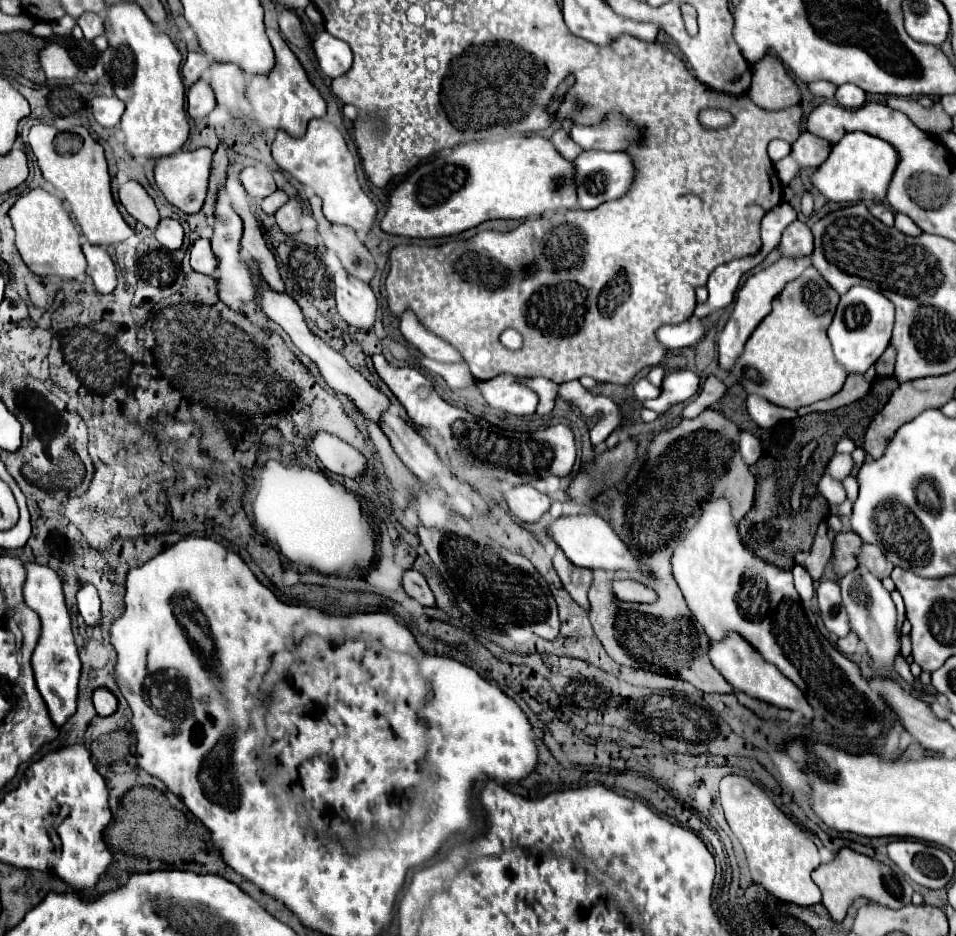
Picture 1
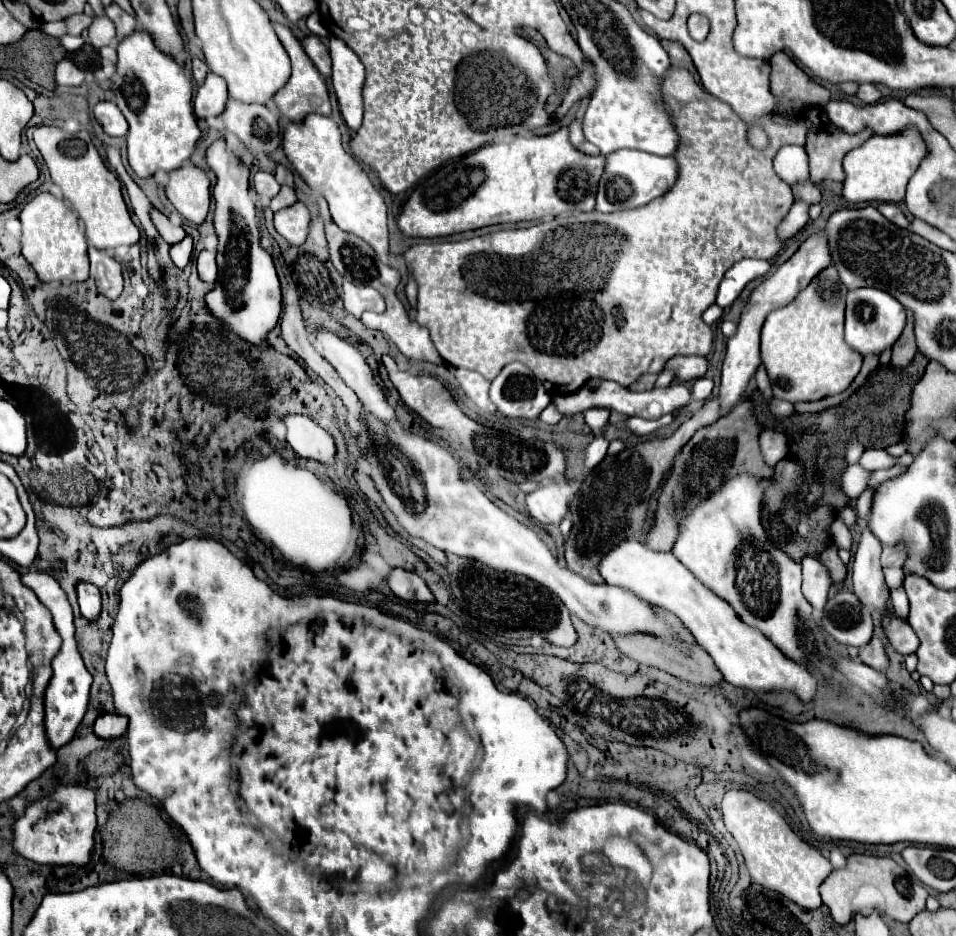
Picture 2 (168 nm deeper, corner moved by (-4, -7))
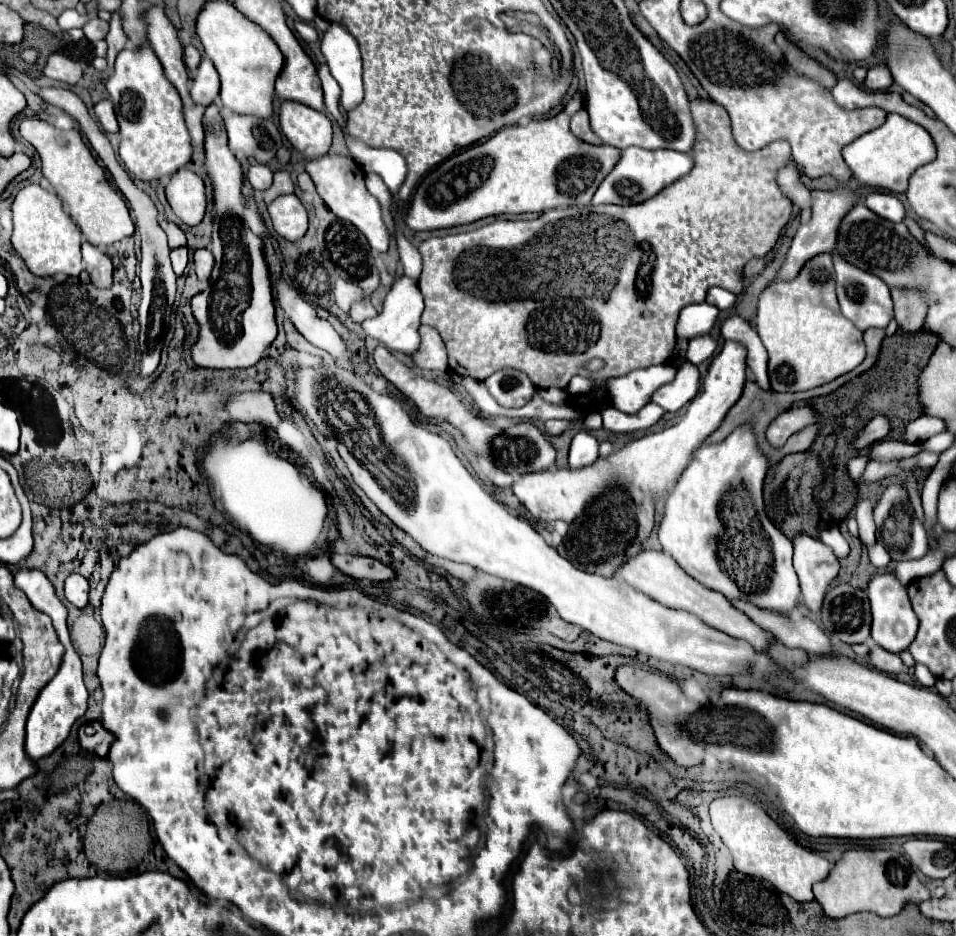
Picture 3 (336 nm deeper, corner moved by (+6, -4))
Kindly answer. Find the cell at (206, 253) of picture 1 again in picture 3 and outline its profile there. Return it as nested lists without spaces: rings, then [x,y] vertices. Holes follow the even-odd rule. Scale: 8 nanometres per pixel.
[[[205,248],[195,250],[193,262],[195,262],[197,278],[199,278],[201,282],[207,282],[207,280],[209,280],[209,274],[211,274],[211,268],[213,268],[213,254],[211,254],[209,250],[205,250]]]

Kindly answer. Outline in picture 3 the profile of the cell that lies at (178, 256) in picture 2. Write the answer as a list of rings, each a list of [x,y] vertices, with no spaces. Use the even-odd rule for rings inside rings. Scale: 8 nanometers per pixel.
[[[181,246],[181,248],[175,248],[171,250],[171,262],[173,262],[173,272],[179,276],[183,274],[185,266],[187,266],[187,248]]]

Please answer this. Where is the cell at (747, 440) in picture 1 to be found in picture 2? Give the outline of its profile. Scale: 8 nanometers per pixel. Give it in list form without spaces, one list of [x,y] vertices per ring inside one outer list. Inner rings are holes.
[[[765,429],[761,433],[761,451],[763,457],[767,461],[767,465],[775,467],[781,459],[785,459],[789,455],[789,443],[787,443],[787,435],[775,429]]]

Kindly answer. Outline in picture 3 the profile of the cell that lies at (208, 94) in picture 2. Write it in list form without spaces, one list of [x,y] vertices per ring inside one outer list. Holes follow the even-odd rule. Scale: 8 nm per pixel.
[[[203,58],[197,68],[197,76],[193,80],[193,86],[191,86],[191,98],[195,104],[209,106],[209,104],[213,104],[217,94],[219,94],[217,70],[207,58]]]

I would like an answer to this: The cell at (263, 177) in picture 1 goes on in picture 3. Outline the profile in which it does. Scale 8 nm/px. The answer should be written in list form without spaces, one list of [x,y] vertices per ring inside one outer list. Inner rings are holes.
[[[253,164],[249,168],[249,174],[247,174],[253,190],[267,190],[271,186],[271,178],[273,178],[273,172],[265,166],[265,164]]]

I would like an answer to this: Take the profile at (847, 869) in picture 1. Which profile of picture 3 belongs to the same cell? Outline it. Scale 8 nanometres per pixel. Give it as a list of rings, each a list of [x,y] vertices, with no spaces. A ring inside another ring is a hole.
[[[847,850],[831,868],[829,876],[813,886],[813,894],[829,918],[845,918],[853,912],[893,916],[907,904],[921,904],[931,898],[909,860],[895,850]]]

